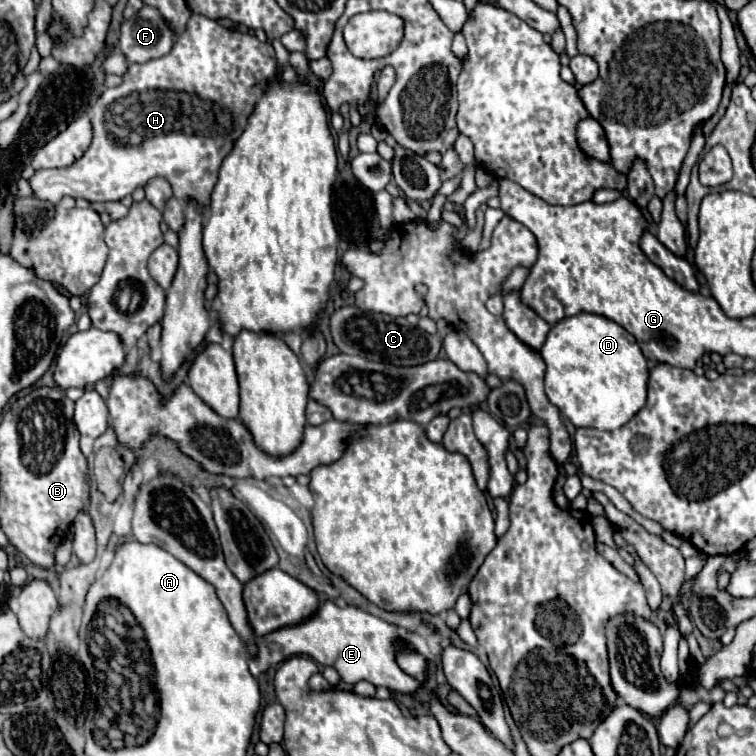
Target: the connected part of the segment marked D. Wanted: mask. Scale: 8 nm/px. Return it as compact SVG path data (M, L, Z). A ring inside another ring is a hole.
M594 313L566 317L550 329L540 355L546 363L546 395L574 427L612 431L628 423L646 403L646 357L636 339L612 319Z

